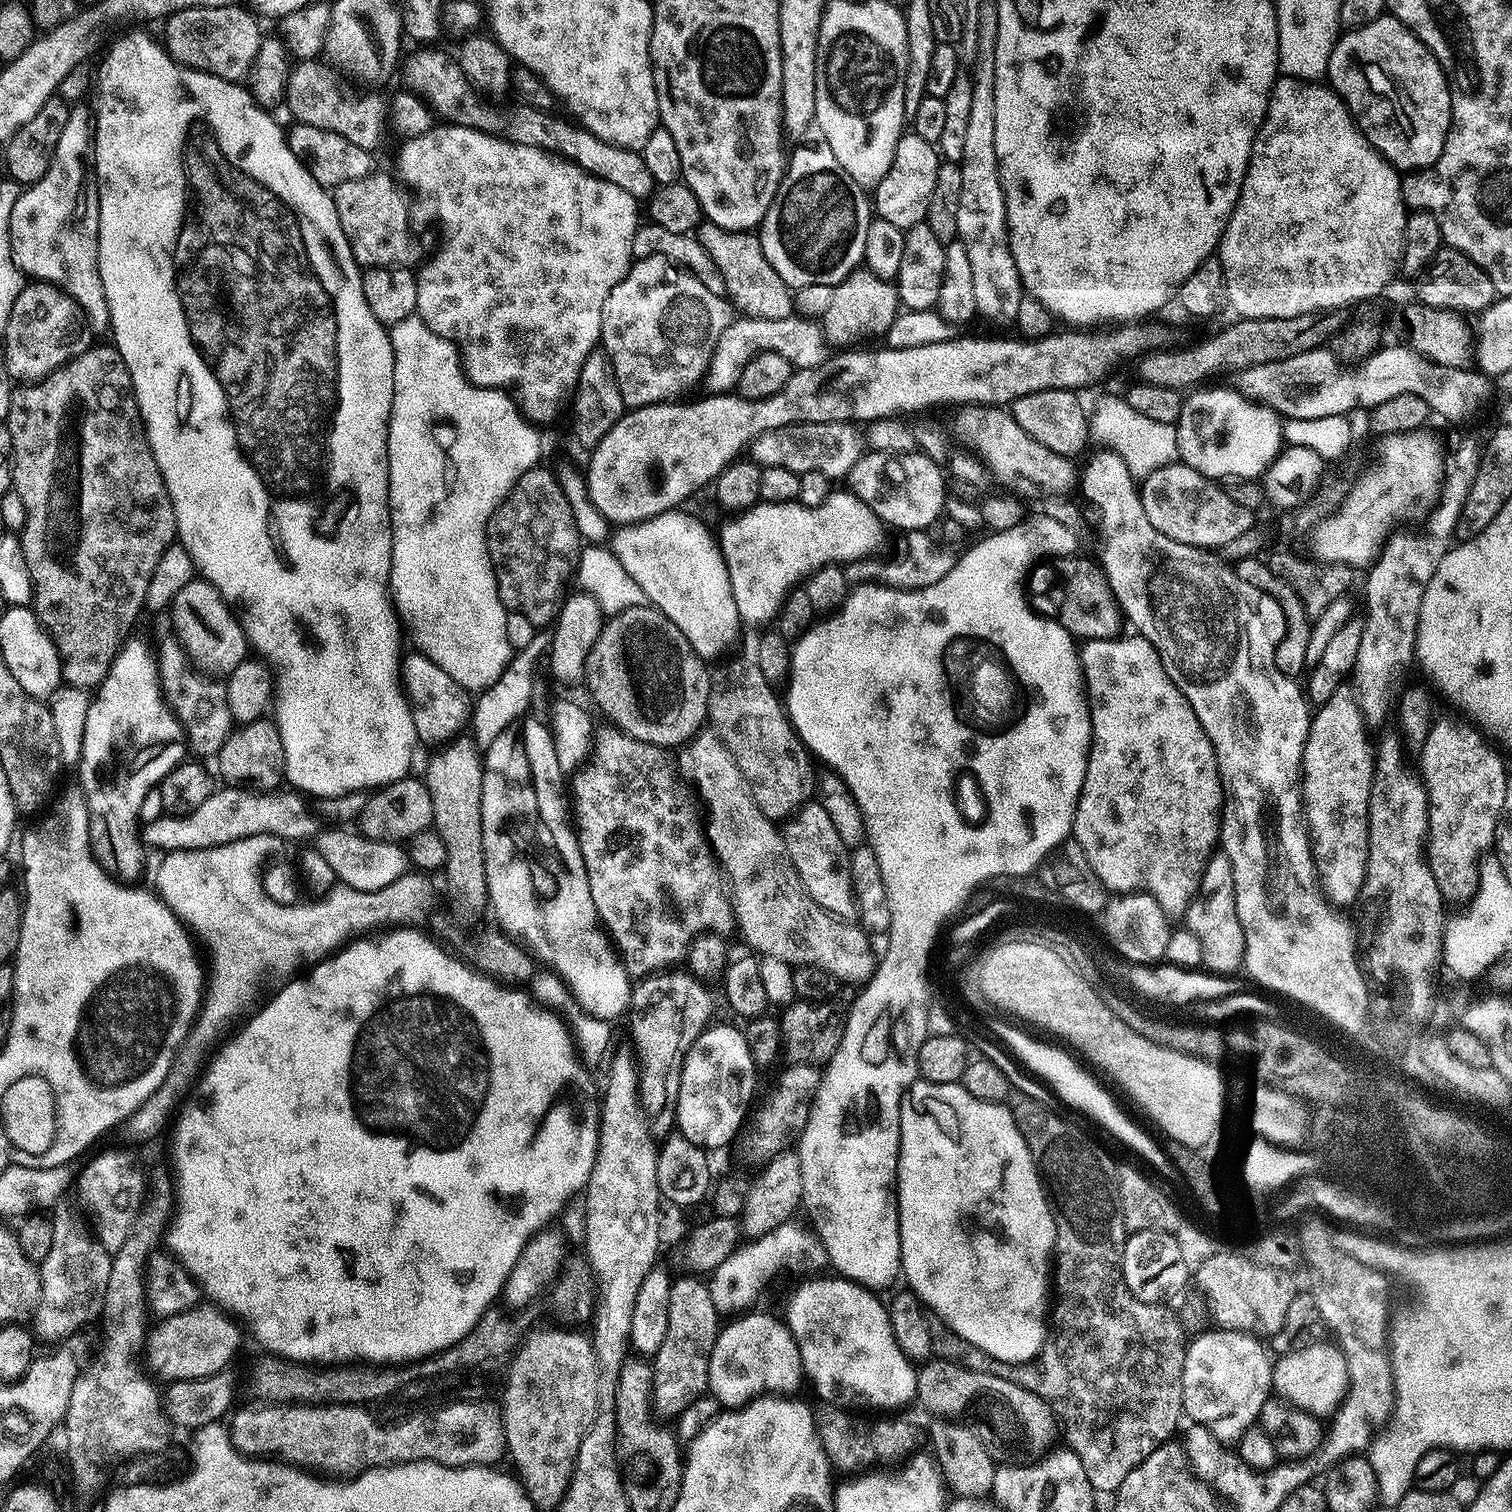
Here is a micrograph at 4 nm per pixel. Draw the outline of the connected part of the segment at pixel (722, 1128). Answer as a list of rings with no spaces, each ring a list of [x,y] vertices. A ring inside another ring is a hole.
[[[715,1024],[705,1028],[686,1054],[682,1066],[682,1086],[678,1086],[676,1111],[678,1131],[705,1150],[730,1143],[736,1131],[745,1127],[749,1115],[748,1103],[752,1100],[758,1075],[743,1031],[739,1027],[731,1028],[728,1024]]]

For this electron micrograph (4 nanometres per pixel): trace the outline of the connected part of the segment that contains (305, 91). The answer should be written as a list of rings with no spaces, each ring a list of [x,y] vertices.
[[[315,59],[291,65],[286,93],[286,108],[292,111],[291,119],[318,130],[330,130],[330,134],[342,134],[342,138],[354,142],[354,146],[362,146],[362,150],[375,153],[384,136],[384,124],[386,128],[386,100],[376,92],[351,96],[320,63]]]

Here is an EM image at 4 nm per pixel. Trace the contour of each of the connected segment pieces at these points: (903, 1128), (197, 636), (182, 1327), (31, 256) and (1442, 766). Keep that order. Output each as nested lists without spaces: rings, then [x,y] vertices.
[[[917,1079],[908,1087],[900,1103],[900,1157],[896,1167],[896,1208],[900,1212],[900,1270],[911,1292],[924,1303],[931,1315],[944,1323],[954,1334],[966,1342],[978,1346],[990,1358],[1007,1364],[1026,1364],[1035,1360],[1048,1336],[1046,1317],[1050,1312],[1050,1265],[1056,1247],[1056,1218],[1046,1195],[1042,1177],[1024,1141],[1024,1135],[1016,1124],[1011,1107],[1004,1104],[982,1102],[974,1098],[959,1082],[955,1084],[931,1084]]]
[[[203,578],[186,582],[178,598],[174,598],[170,615],[176,623],[175,635],[188,651],[188,659],[205,674],[227,674],[234,670],[234,666],[249,659],[248,634],[244,631],[239,615],[232,611],[233,605],[224,599],[209,580]]]
[[[211,1302],[201,1303],[182,1314],[163,1317],[159,1323],[148,1336],[148,1360],[165,1382],[206,1378],[223,1372],[240,1348],[241,1325]]]
[[[76,106],[71,109],[66,118],[66,126],[62,129],[62,134],[58,138],[58,146],[54,146],[54,158],[50,158],[50,170],[38,178],[38,182],[27,185],[21,191],[18,202],[14,202],[14,210],[10,210],[10,246],[12,247],[12,257],[16,267],[20,269],[25,277],[31,278],[36,282],[52,284],[56,288],[62,289],[84,313],[84,318],[89,329],[96,332],[107,333],[110,328],[108,318],[108,303],[106,302],[106,290],[102,286],[102,278],[98,270],[98,194],[96,193],[96,182],[93,169],[90,167],[90,157],[92,154],[92,130],[94,127],[94,116],[91,111],[88,112],[84,106]]]
[[[1436,722],[1418,752],[1418,775],[1428,795],[1426,859],[1440,887],[1440,895],[1448,902],[1467,902],[1476,893],[1480,882],[1480,855],[1493,847],[1496,822],[1506,798],[1509,773],[1504,773],[1503,758],[1496,756],[1497,749],[1486,736],[1484,741],[1483,735],[1485,733],[1476,726]]]

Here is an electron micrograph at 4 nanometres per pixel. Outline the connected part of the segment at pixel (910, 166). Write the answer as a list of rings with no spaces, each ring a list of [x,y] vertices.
[[[907,131],[897,142],[890,170],[874,189],[875,215],[903,230],[925,223],[928,219],[930,194],[934,194],[934,182],[938,179],[941,163],[942,157],[937,145],[926,142],[926,138],[914,131]]]

